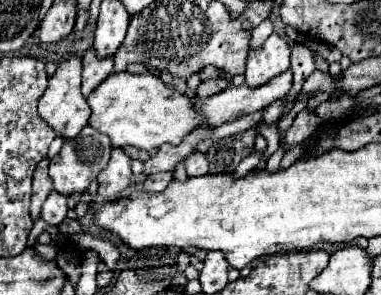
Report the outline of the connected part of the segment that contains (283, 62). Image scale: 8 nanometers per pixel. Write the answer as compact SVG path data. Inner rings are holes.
M271 33L261 47L249 49L245 83L249 87L261 87L269 83L273 77L289 69L289 55L291 49L285 39L281 39L277 33Z

